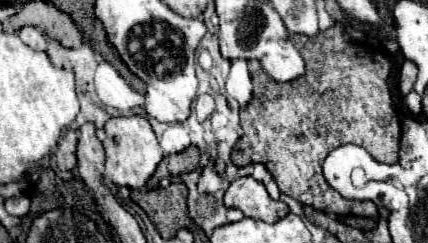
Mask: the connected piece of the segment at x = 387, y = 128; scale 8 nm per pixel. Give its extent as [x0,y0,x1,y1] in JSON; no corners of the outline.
[232,24,402,220]

